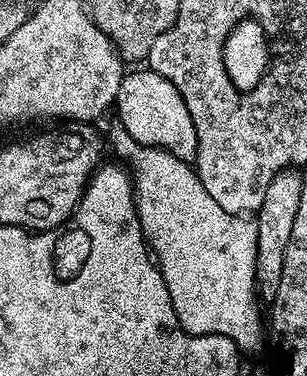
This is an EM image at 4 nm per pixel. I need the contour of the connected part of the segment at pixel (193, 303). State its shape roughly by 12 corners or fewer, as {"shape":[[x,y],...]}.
{"shape":[[106,130],[185,334],[262,346],[256,224]]}

